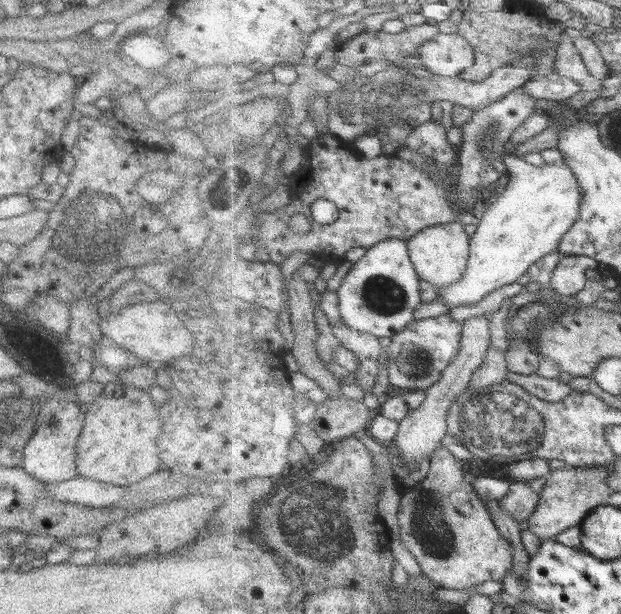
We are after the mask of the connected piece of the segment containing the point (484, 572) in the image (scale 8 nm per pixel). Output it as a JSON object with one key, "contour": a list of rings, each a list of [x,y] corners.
{"contour":[[[444,444],[431,456],[430,471],[421,481],[420,490],[412,490],[406,494],[400,510],[400,524],[404,526],[404,546],[418,559],[422,572],[443,588],[468,589],[480,586],[488,580],[503,584],[514,570],[514,544],[498,528],[488,504],[468,478],[464,463]]]}

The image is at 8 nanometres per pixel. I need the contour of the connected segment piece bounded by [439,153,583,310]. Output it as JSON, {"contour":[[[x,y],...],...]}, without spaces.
{"contour":[[[513,153],[505,158],[511,180],[503,193],[484,209],[484,218],[472,238],[471,259],[464,279],[439,291],[439,297],[450,310],[483,302],[494,291],[518,282],[540,259],[560,251],[560,245],[582,217],[583,189],[576,174],[565,162],[546,163],[542,168],[526,162]]]}

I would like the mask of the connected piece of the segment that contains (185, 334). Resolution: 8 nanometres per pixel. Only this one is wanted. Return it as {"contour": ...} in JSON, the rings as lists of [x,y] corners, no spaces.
{"contour":[[[160,302],[136,304],[136,306],[128,306],[120,311],[115,311],[106,320],[100,322],[100,331],[102,331],[102,336],[108,337],[126,351],[132,352],[138,359],[148,358],[148,360],[166,362],[172,358],[186,356],[194,350],[192,332],[184,326],[182,320],[176,318],[174,312],[162,314]]]}

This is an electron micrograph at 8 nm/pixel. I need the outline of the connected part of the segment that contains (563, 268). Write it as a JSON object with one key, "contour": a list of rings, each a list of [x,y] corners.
{"contour":[[[567,255],[554,272],[552,288],[560,295],[575,297],[588,286],[588,270],[598,266],[600,261],[594,257]]]}

